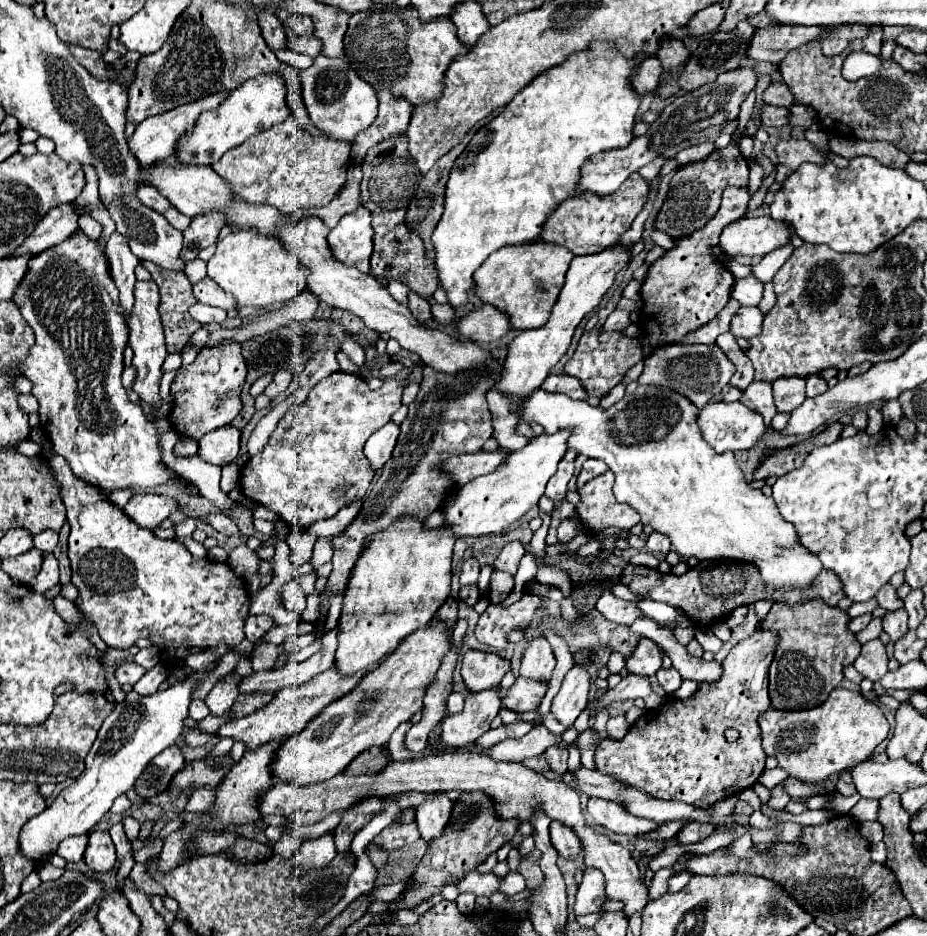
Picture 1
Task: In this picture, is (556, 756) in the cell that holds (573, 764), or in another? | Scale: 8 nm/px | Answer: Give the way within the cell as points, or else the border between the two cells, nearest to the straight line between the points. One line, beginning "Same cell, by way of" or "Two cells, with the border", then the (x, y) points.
Two cells, with the border (563, 746), (564, 748), (567, 748), (569, 751), (569, 757), (567, 761), (568, 771)

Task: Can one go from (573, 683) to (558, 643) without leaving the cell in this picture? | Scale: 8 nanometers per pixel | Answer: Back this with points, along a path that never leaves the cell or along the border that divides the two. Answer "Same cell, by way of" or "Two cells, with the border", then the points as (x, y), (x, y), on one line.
Two cells, with the border (551, 712), (552, 700), (558, 694), (568, 670), (574, 666), (577, 659)

